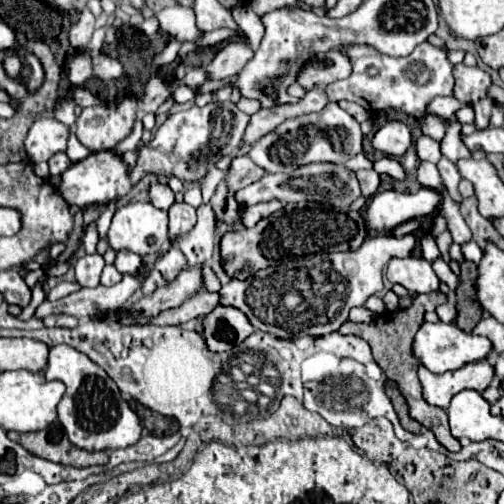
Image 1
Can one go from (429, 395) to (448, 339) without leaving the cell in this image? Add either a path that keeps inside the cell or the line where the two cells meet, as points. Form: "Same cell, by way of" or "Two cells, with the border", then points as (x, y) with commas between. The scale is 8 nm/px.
Two cells, with the border (420, 365), (427, 367), (431, 373), (440, 375), (447, 371), (460, 369), (463, 365), (467, 365), (468, 362), (480, 361), (485, 357), (491, 356)

